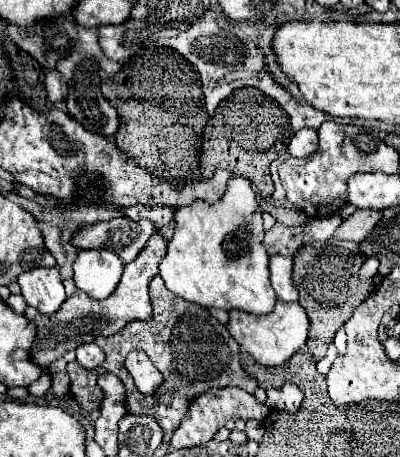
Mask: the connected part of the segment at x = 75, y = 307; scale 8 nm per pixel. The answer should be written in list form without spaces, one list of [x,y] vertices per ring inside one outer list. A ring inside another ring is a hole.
[[[159,232],[153,234],[147,240],[145,250],[139,252],[139,258],[135,258],[133,262],[123,266],[123,276],[121,276],[121,282],[119,282],[117,290],[105,300],[93,300],[85,292],[77,290],[51,316],[39,314],[35,308],[27,306],[27,310],[23,314],[25,314],[25,318],[29,322],[33,322],[37,326],[37,336],[35,336],[35,342],[33,342],[33,348],[31,348],[31,360],[35,364],[43,366],[43,368],[51,366],[65,352],[75,350],[81,344],[93,342],[99,334],[111,336],[117,330],[121,330],[129,320],[147,320],[151,316],[151,304],[149,304],[149,292],[147,292],[149,290],[149,282],[157,274],[159,260],[165,256],[165,252],[167,252],[165,238]]]

